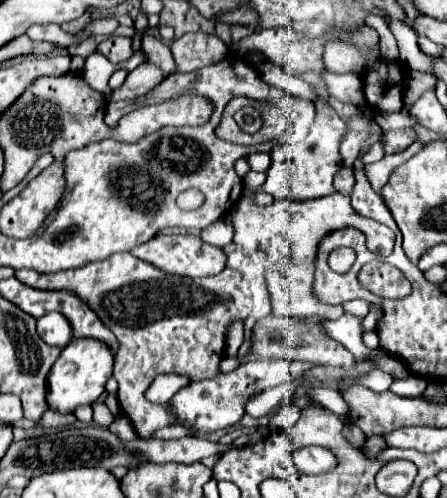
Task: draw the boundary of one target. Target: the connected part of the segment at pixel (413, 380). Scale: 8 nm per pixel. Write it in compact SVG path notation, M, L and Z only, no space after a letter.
M409 376L407 380L397 380L391 384L391 392L395 394L401 394L401 396L419 397L421 396L427 387L426 380L416 377Z

